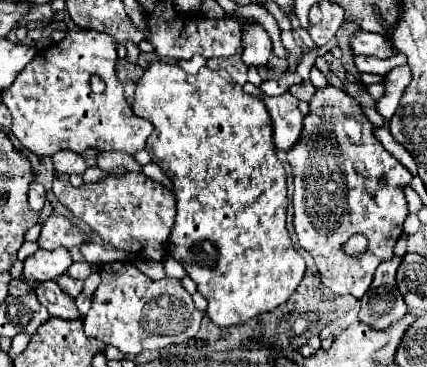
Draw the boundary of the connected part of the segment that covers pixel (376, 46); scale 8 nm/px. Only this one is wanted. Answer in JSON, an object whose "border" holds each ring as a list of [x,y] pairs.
{"border":[[[357,30],[351,38],[351,46],[355,54],[365,54],[365,56],[377,56],[377,58],[391,58],[395,54],[395,46],[389,38],[381,34],[371,34]]]}

